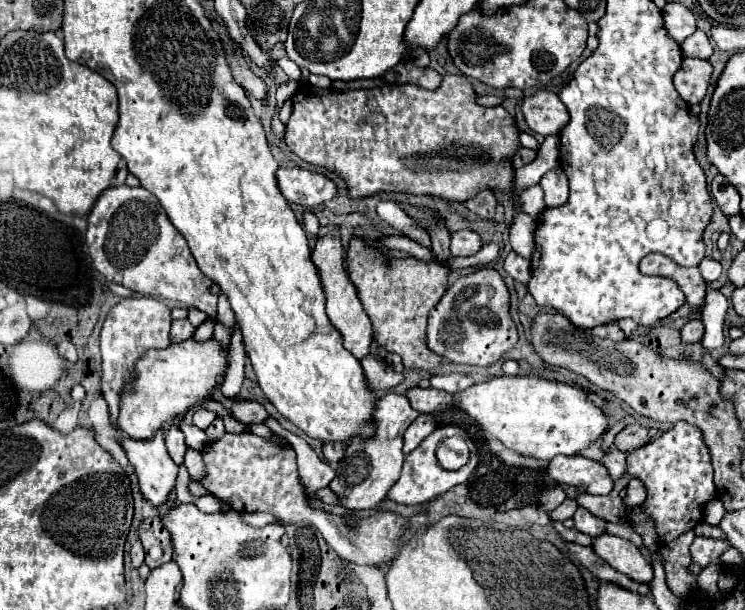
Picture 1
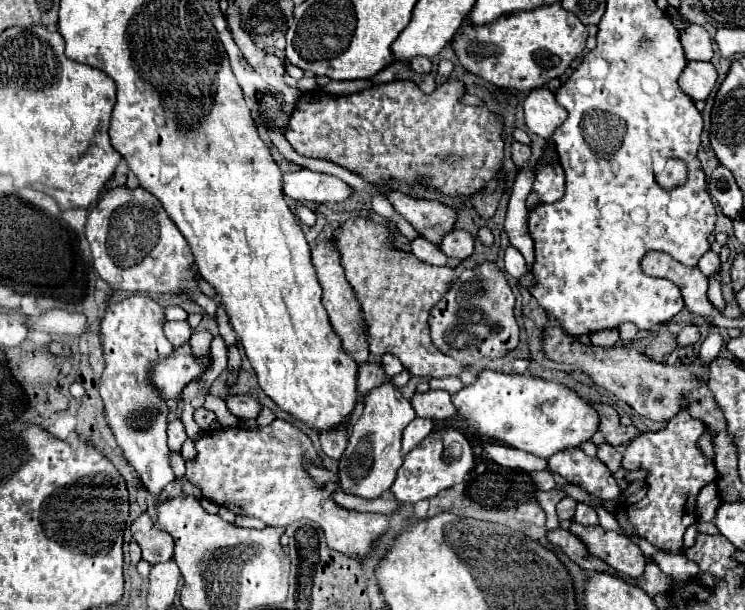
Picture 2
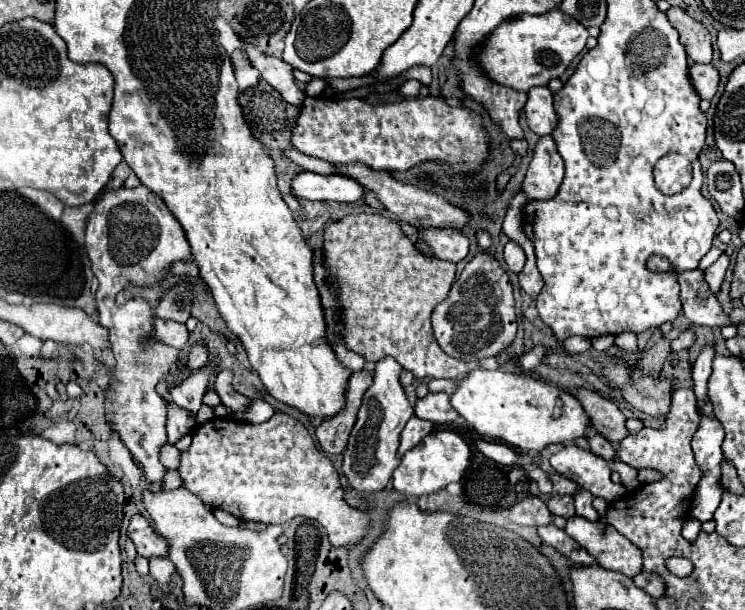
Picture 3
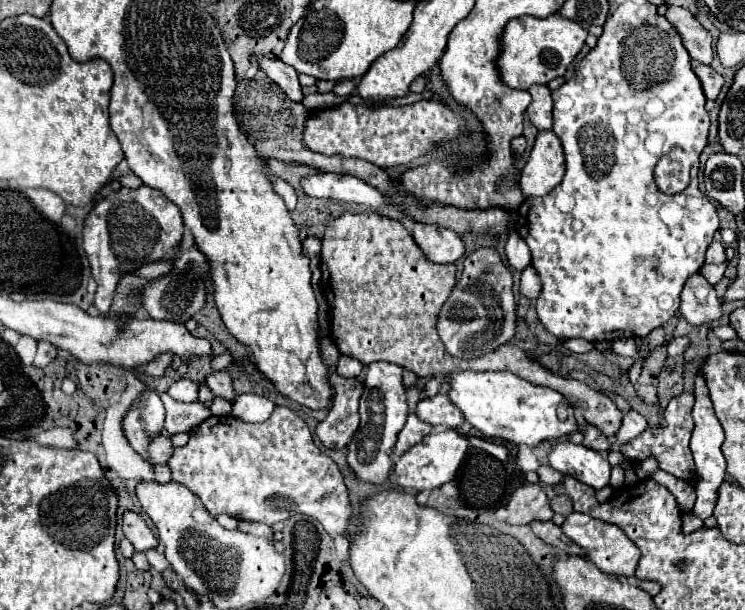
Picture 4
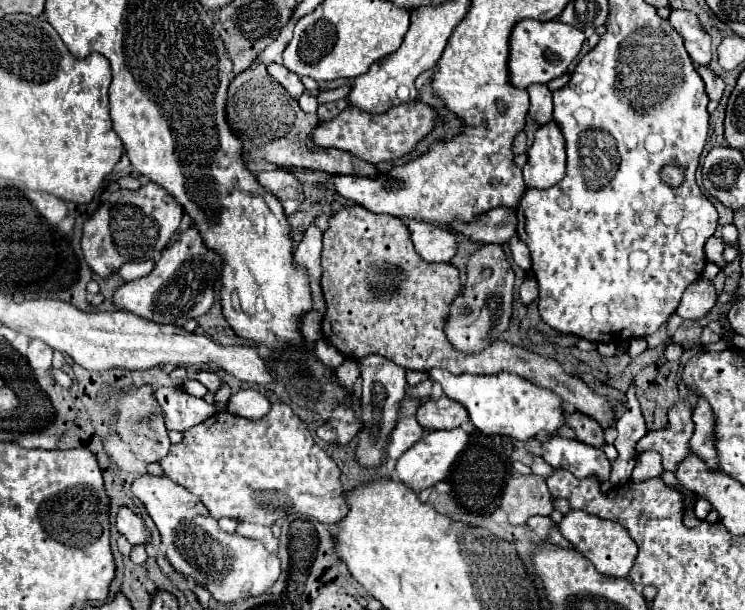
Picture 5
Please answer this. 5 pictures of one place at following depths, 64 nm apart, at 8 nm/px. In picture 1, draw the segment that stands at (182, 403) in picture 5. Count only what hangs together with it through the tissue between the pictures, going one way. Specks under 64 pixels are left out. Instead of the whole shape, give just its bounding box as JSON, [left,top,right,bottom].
[166,428,186,466]

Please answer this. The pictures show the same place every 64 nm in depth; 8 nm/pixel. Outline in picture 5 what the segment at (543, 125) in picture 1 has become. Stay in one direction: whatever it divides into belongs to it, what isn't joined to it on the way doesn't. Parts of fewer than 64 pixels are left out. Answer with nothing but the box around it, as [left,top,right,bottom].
[528,84,552,126]

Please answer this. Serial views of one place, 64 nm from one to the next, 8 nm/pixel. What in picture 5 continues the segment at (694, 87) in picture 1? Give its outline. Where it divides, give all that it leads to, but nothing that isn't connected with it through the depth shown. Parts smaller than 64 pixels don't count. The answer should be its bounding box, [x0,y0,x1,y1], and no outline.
[696,66,724,100]

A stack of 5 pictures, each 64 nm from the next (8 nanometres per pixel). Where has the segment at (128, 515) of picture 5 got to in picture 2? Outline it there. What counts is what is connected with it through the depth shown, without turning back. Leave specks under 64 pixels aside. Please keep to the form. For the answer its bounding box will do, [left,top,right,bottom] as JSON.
[132,514,172,564]

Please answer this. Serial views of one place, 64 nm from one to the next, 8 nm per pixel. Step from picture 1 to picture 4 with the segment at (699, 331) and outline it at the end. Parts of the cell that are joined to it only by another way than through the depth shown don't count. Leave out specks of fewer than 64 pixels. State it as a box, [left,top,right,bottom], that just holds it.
[668,336,690,356]

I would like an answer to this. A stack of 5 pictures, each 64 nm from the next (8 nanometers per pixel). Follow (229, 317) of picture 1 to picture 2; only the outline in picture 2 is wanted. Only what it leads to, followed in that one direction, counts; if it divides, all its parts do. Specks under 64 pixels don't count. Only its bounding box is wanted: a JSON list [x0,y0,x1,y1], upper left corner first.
[216,305,237,348]

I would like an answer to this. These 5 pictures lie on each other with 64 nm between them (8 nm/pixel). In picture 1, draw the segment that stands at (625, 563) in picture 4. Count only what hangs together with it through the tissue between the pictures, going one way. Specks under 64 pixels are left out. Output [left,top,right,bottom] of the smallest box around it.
[592,534,654,584]

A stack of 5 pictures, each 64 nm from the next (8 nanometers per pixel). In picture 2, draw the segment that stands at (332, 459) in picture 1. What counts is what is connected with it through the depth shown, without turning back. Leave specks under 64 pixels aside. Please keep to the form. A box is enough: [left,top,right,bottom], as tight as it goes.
[320,426,348,460]

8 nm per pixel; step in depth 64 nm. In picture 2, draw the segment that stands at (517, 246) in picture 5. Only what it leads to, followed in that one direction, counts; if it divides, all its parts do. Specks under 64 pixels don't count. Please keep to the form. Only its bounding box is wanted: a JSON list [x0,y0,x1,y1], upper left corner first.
[504,246,528,280]

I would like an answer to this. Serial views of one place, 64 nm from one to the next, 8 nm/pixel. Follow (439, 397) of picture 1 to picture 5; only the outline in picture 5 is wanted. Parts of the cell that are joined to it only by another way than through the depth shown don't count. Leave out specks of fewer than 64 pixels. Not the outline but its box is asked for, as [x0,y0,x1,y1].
[416,396,468,430]

